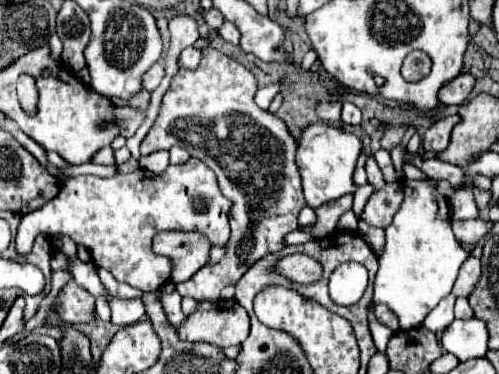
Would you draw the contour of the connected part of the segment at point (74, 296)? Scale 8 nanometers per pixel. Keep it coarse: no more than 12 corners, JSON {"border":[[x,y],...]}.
{"border":[[70,280],[52,304],[62,324],[94,320],[94,296]]}

